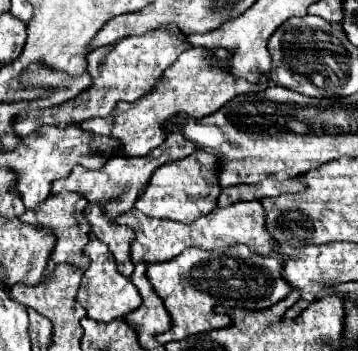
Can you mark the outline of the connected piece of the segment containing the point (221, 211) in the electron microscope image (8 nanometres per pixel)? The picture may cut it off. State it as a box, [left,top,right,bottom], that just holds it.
[115,200,273,262]

